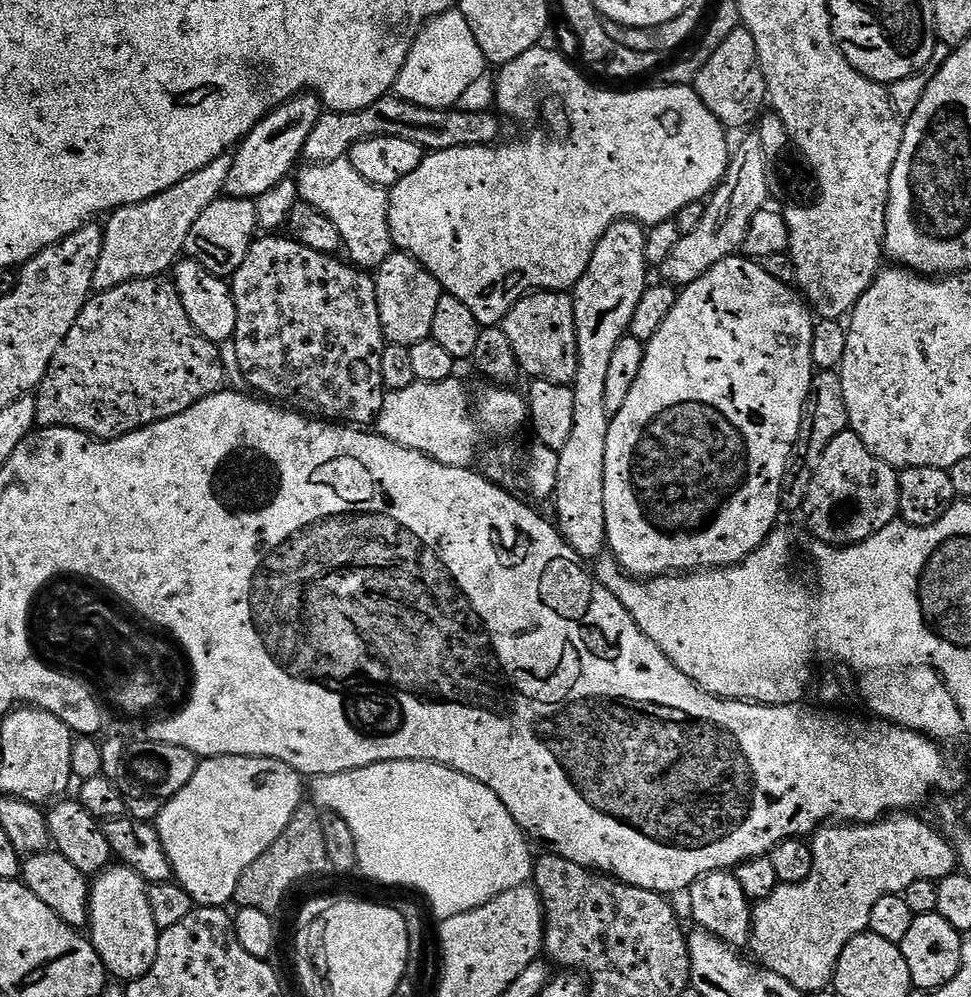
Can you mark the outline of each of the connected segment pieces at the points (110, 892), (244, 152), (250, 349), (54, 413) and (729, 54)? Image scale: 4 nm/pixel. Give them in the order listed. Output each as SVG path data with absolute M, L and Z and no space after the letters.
M112 866L95 877L90 888L87 931L94 950L115 979L138 980L154 966L162 929L154 922L154 914L150 914L148 884L133 868Z
M310 91L286 101L285 104L281 104L273 112L269 112L268 117L258 126L254 126L252 133L245 136L239 145L235 158L232 161L230 178L226 178L224 192L227 195L237 196L243 200L256 200L261 198L260 196L266 195L267 192L274 191L291 174L292 167L294 167L294 172L294 169L297 167L296 159L299 161L303 157L306 138L310 138L310 134L314 130L314 126L319 122L321 115L322 101L316 93Z
M287 235L263 236L252 241L250 254L246 254L246 262L242 262L239 270L230 277L232 297L238 314L234 345L236 344L236 362L240 366L241 372L257 388L255 391L269 401L295 406L301 413L311 414L313 417L323 418L329 422L347 422L352 426L371 425L379 416L386 395L386 389L382 382L382 354L386 341L378 314L375 279L365 269L357 268L355 264L345 262L343 259L341 259L342 261L336 260L340 258L327 252L310 250Z
M171 279L131 280L128 284L111 288L108 292L96 292L78 314L70 334L66 334L64 344L58 346L48 372L35 393L36 423L40 428L73 428L79 432L86 432L93 438L114 440L117 436L137 432L139 428L156 424L159 420L174 418L190 410L190 406L194 406L199 400L205 400L208 396L221 391L223 384L220 383L224 380L224 360L220 357L220 352L221 349L210 343L194 326L194 322L190 322L190 314L186 314L186 306L182 306L182 298Z
M736 28L734 34L730 34L730 38L710 54L710 62L702 66L694 87L704 105L717 116L725 129L744 128L759 121L768 100L768 84L760 69L756 43L747 28Z

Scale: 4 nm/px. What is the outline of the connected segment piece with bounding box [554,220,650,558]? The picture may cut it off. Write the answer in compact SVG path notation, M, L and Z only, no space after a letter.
M620 220L614 226L610 226L610 230L606 230L606 234L602 234L602 238L598 242L598 246L594 250L594 254L590 258L590 266L586 266L586 274L582 274L582 278L577 282L574 291L571 293L572 305L574 306L574 318L576 319L576 345L578 346L578 374L574 383L571 385L574 394L574 430L570 430L570 442L566 442L566 446L562 446L558 458L558 482L554 493L554 501L556 500L556 516L555 523L558 525L560 533L564 535L564 541L571 546L576 552L577 557L592 556L596 558L605 551L606 541L608 539L608 531L606 530L606 514L604 513L604 471L606 470L606 434L608 433L608 425L610 417L606 410L606 373L610 367L610 357L614 354L614 350L618 347L618 342L622 342L624 336L629 335L628 327L630 326L630 318L634 318L634 310L638 310L638 302L642 302L642 294L650 286L648 280L648 271L650 265L646 258L646 238L648 237L645 225L637 224L635 220Z

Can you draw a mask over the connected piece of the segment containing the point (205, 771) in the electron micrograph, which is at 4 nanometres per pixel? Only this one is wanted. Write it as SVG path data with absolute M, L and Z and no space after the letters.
M209 756L201 759L199 763L191 769L187 779L181 783L178 794L174 794L168 799L163 807L161 807L164 809L161 810L160 817L154 820L154 827L156 831L160 833L162 846L170 858L170 866L172 867L175 883L182 885L182 887L190 893L193 901L195 901L197 905L205 908L224 908L228 906L228 903L231 905L242 874L246 874L248 867L254 862L258 862L258 858L262 858L262 854L266 854L269 846L280 837L282 830L286 830L286 826L290 826L294 814L299 810L301 804L305 803L305 800L306 784L300 773L294 771L294 769L286 766L282 762L278 762L274 758L266 758L265 756Z

